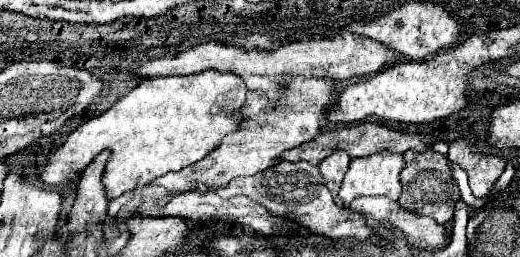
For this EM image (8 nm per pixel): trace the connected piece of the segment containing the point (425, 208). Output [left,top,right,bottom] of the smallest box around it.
[398,149,460,225]

